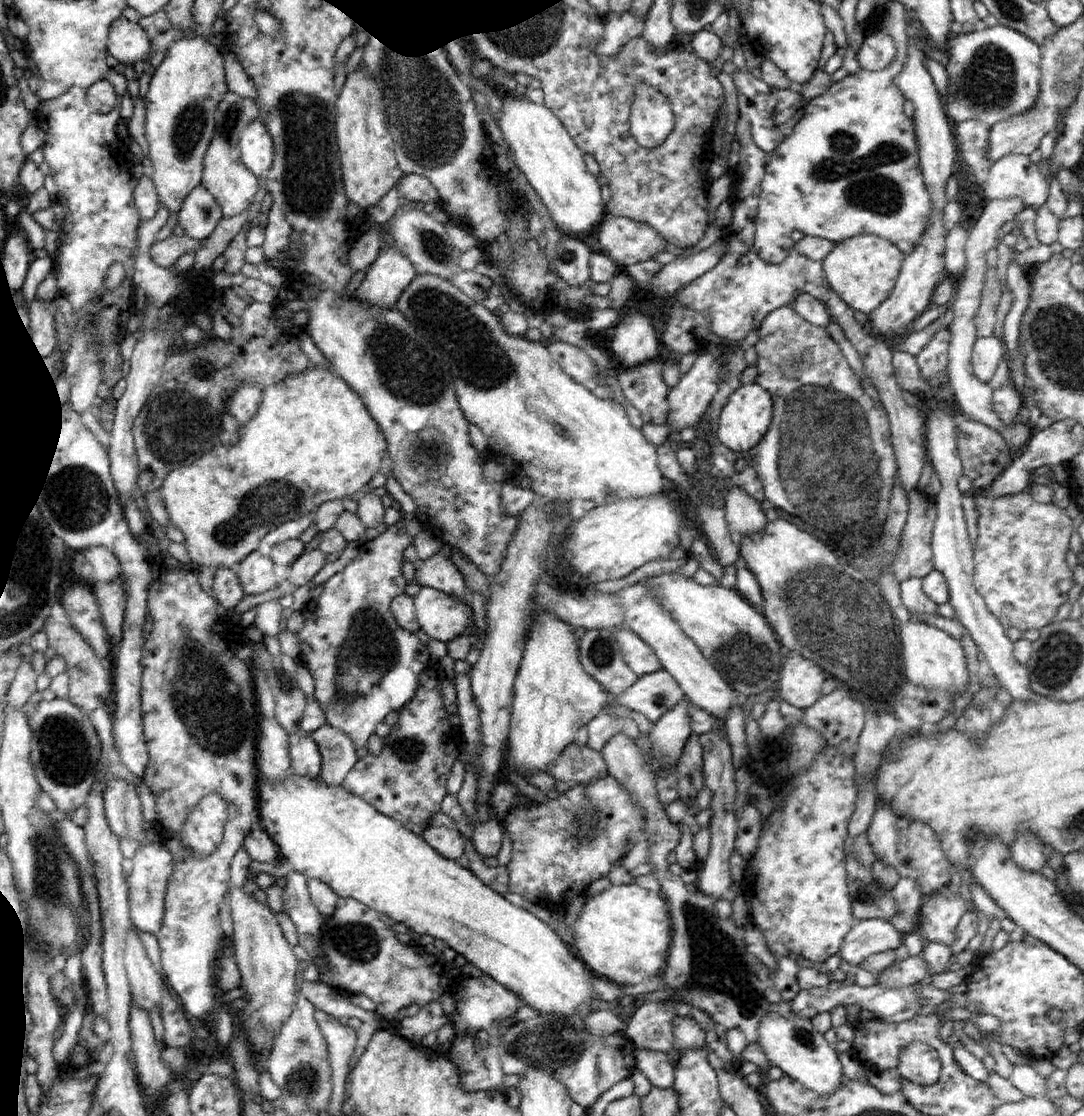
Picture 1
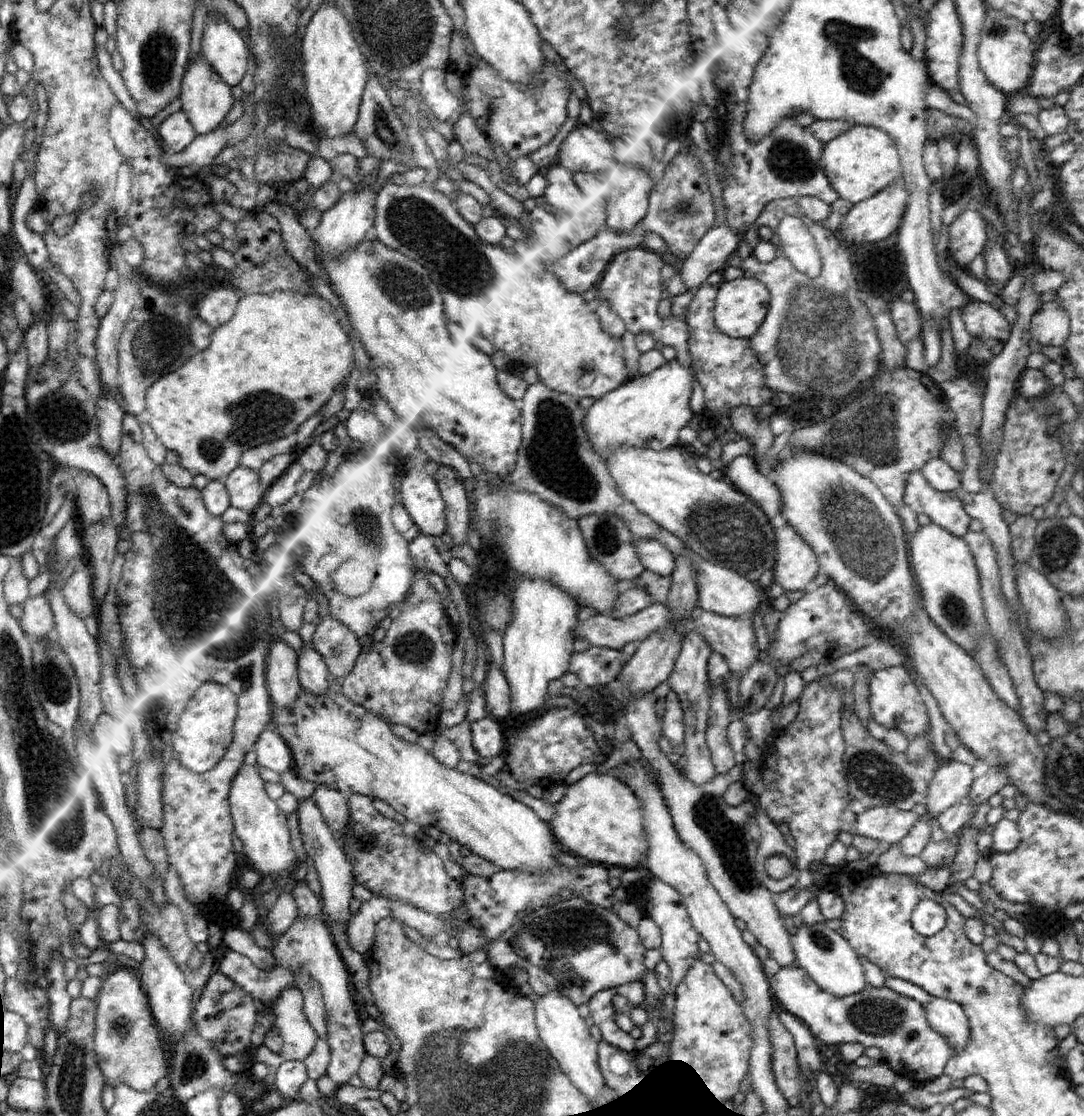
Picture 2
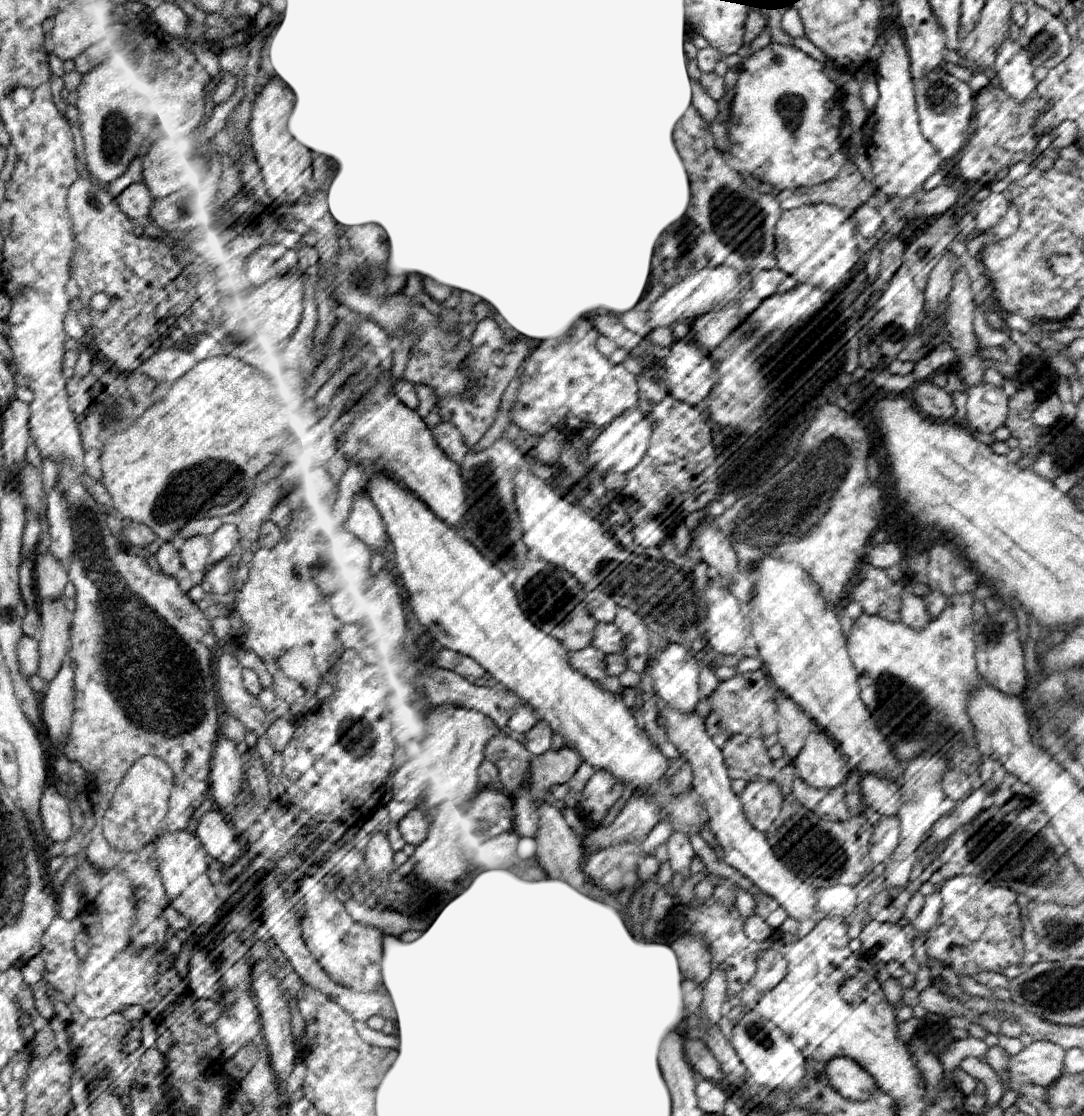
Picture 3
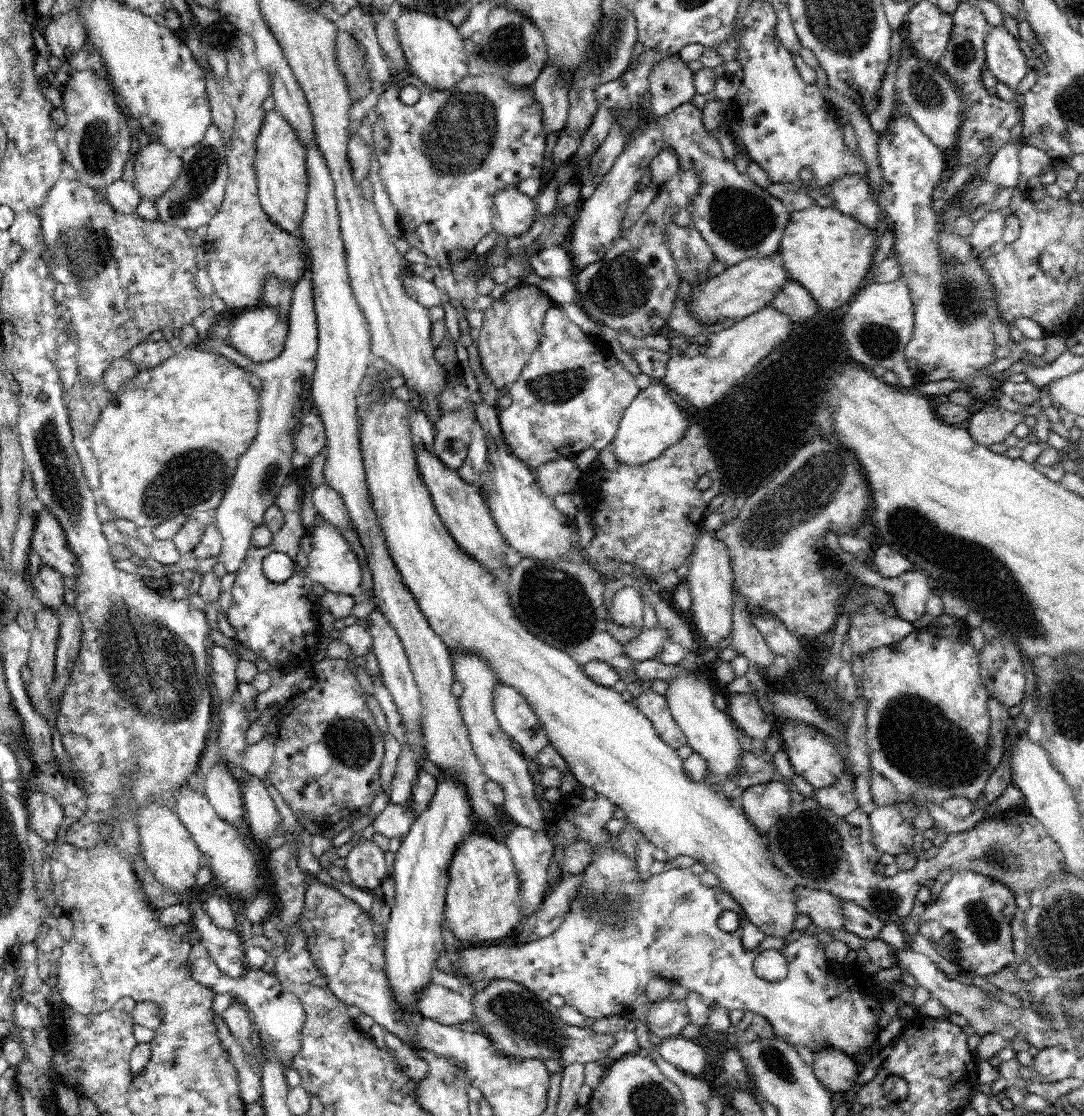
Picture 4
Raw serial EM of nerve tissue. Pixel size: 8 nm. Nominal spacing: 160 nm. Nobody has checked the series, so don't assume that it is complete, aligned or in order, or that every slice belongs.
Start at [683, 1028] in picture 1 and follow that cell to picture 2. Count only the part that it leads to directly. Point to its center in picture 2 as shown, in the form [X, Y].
[664, 904]

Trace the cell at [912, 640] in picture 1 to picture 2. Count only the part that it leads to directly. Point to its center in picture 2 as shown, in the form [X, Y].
[948, 577]

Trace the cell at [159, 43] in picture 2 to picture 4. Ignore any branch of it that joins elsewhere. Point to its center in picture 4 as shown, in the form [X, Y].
[99, 144]

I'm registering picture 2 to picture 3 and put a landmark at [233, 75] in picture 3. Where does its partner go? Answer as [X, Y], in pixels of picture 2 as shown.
[274, 25]

